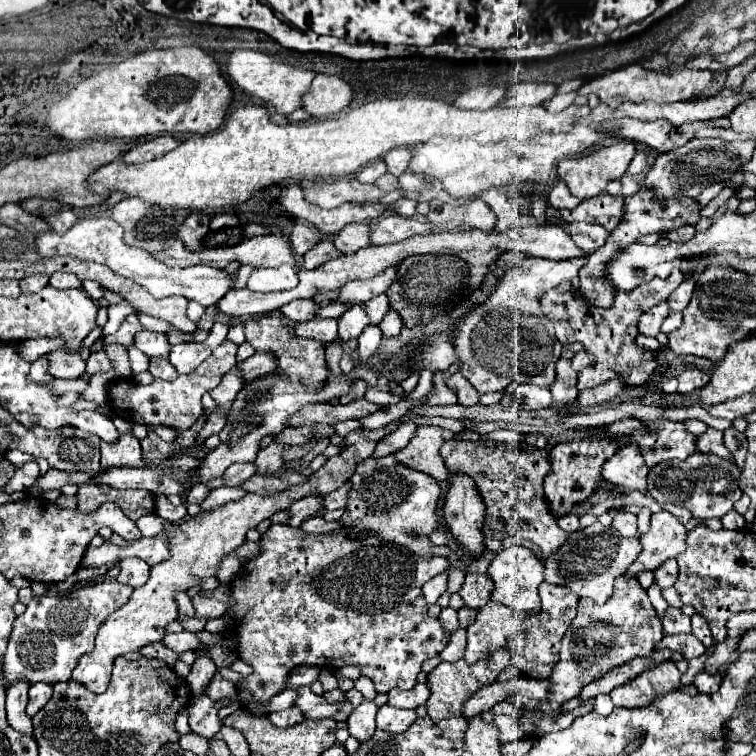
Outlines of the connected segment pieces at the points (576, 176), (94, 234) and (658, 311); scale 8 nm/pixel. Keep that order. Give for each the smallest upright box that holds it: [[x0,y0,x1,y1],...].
[[558,141,636,199],[36,217,236,307],[638,303,668,337]]

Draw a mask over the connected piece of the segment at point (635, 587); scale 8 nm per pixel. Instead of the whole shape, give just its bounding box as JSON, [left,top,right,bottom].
[514,577,664,735]

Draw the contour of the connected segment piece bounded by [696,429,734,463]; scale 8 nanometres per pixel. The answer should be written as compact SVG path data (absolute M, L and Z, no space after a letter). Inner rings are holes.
M708 429L704 435L698 435L696 447L698 447L700 453L718 455L718 457L722 457L722 459L734 463L730 451L726 449L726 445L724 445L724 441L722 441L722 431L718 431L718 429Z

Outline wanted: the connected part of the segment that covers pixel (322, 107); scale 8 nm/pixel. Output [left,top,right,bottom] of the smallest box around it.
[304,75,352,117]

